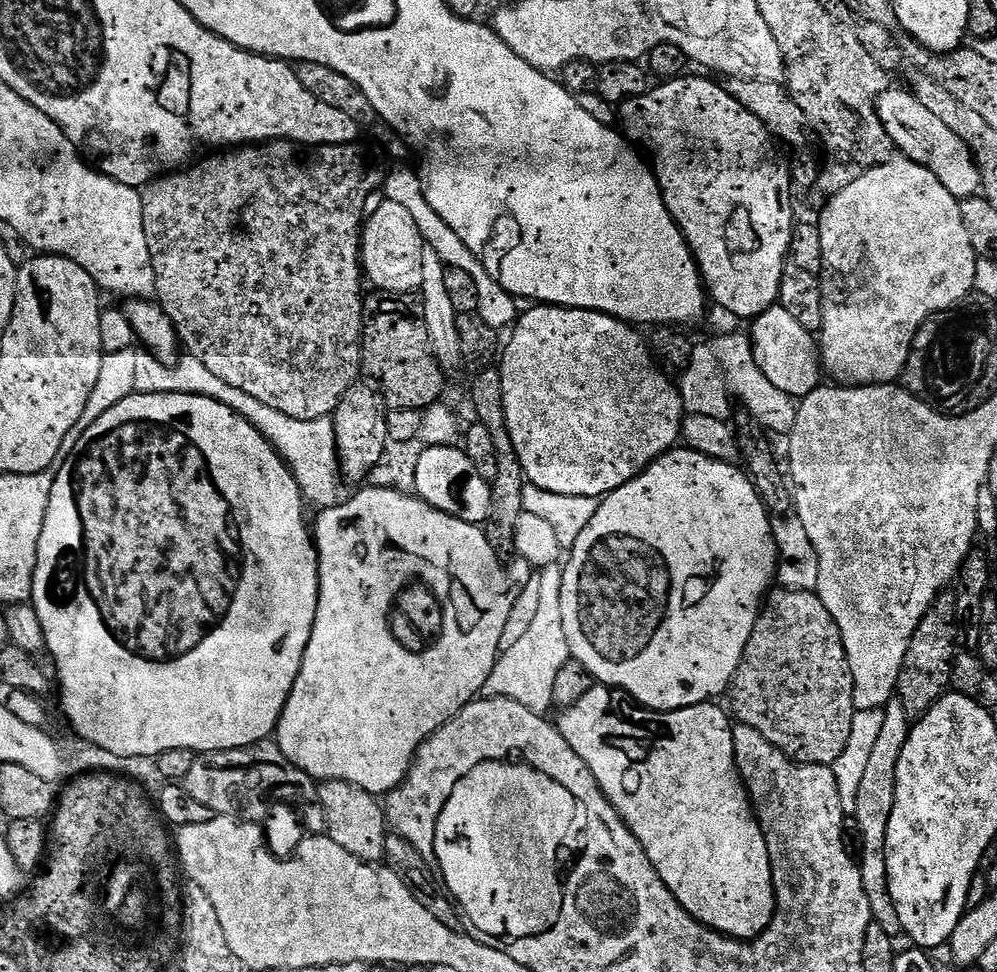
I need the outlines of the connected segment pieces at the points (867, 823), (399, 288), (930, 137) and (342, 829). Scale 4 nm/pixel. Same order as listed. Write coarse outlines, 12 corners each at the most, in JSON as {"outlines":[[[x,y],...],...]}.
{"outlines":[[[883,709],[851,815],[872,923],[901,935],[890,898],[886,830],[910,718]],[[387,199],[362,225],[363,275],[415,293],[426,245],[414,214]],[[911,91],[876,111],[893,145],[957,200],[981,191],[962,138]],[[337,780],[319,789],[329,838],[367,864],[385,859],[383,803]]]}

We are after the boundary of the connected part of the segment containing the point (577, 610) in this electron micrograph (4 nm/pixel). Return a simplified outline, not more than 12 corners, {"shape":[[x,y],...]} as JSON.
{"shape":[[687,446],[563,565],[571,659],[654,712],[723,697],[778,563]]}

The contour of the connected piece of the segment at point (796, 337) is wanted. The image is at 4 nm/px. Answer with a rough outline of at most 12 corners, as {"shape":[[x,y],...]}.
{"shape":[[786,309],[751,321],[752,353],[778,390],[821,387],[817,337]]}

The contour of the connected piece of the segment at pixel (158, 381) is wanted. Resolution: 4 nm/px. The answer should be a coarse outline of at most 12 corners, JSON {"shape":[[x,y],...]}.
{"shape":[[136,348],[134,393],[214,398],[284,459],[305,505],[341,503],[331,416],[299,420],[198,358]]}

